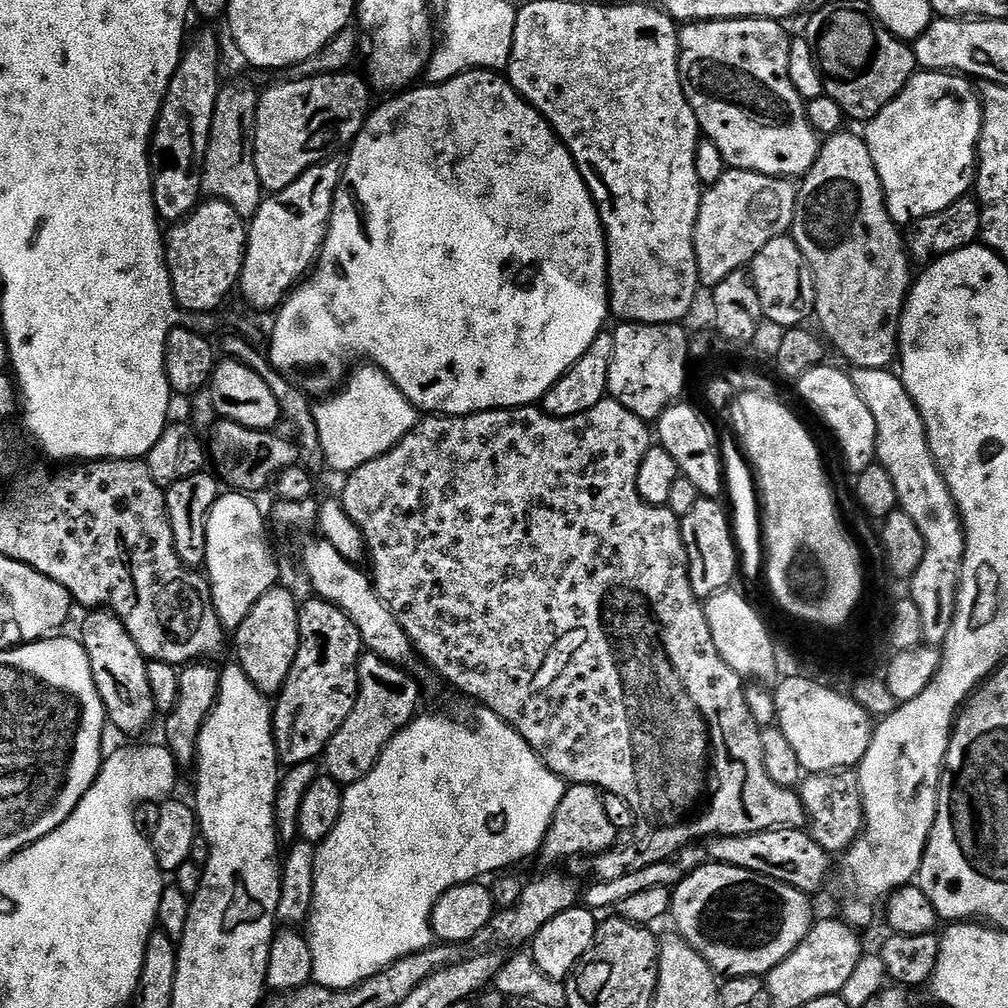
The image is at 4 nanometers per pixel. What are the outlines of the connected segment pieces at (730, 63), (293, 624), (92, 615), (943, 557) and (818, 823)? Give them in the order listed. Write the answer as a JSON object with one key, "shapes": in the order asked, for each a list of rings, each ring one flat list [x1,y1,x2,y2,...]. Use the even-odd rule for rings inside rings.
{"shapes":[[[698,20,694,24,683,25,679,29,680,34,680,81,684,97,690,102,690,106,696,115,696,121,700,124,700,131,707,139,722,150,722,158,729,169,741,168,747,172,757,172,763,176,778,176,781,178,800,178,805,169,814,166,815,158,820,152,821,137,813,130,808,121,808,109,806,102,794,90,794,82,790,82,788,73,788,46,790,36,784,33,785,25,779,20]],[[283,586,272,588,246,614,242,626,234,630,236,636,235,663,254,682,265,696,275,697,284,689,286,678,294,666,296,651,300,645,300,610,295,600]],[[92,610,84,620,82,643,90,658,90,670,98,686,98,694,104,703,105,717,120,732,140,732,152,716,157,715,154,698,150,694,148,660,134,646,134,638,122,626,122,622,107,610]],[[852,368,849,376,854,388,862,395,863,402,874,417,877,461,887,470,894,482,897,505,908,517,914,519,914,524,922,533,924,542,922,562,910,578,908,594,918,606,922,618,923,641,930,646,943,645,953,622,961,558,964,556,964,530,960,514,929,450,928,435,925,433,925,424,922,422,920,411,910,398,899,375,889,369]],[[852,770,813,772,800,780,798,795,804,808,807,831,814,842,818,842,818,846,822,846,830,854,847,852,860,835,864,819,859,775]]]}

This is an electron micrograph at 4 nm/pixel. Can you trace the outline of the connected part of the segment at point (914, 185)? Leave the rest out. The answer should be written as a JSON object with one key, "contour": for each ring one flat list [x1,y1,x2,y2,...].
{"contour":[[917,71,888,105,867,121,866,139,874,170,878,170,884,191,884,204,898,226,907,226,918,218,938,214,973,191,980,142,982,109,977,89,969,77,955,72]]}

